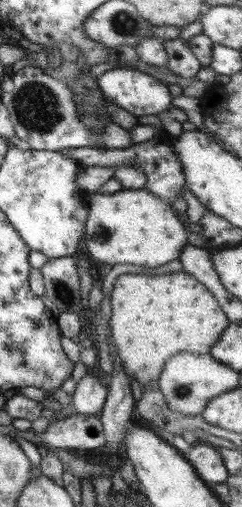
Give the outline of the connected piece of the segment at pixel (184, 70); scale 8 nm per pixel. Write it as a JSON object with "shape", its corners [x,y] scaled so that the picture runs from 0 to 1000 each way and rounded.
{"shape":[[[744,73],[674,83],[694,108],[686,130],[756,156],[781,158],[789,152],[810,152],[835,128],[789,101],[777,83]]]}

